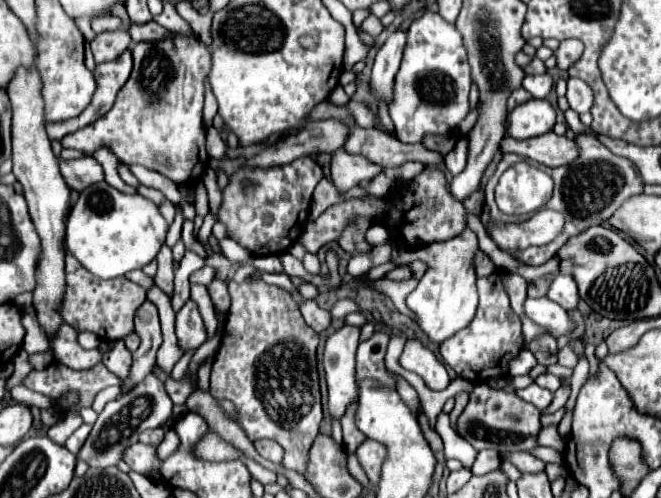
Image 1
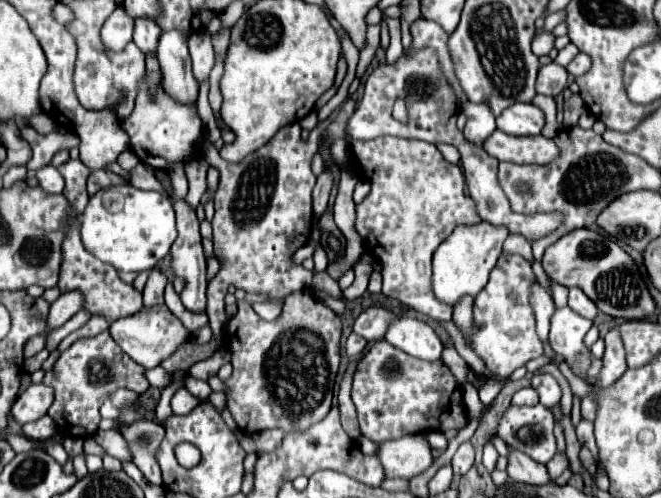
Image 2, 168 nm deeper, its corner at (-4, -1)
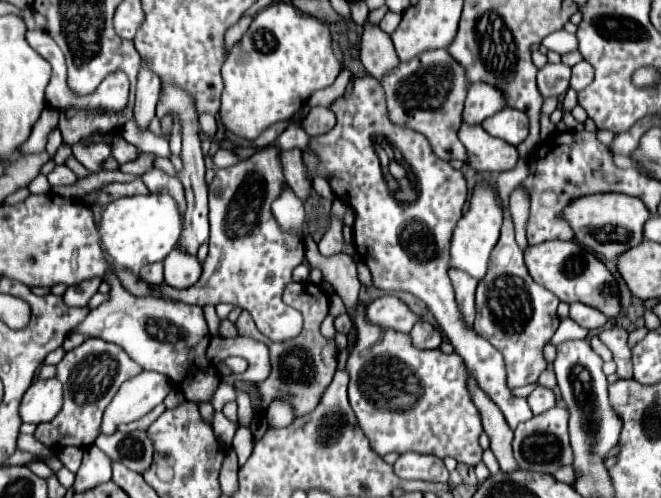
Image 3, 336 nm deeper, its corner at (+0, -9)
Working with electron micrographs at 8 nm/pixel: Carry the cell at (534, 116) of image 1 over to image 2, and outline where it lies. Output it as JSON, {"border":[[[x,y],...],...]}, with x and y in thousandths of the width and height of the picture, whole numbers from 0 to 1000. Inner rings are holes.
{"border":[[[809,209],[770,213],[758,237],[752,237],[752,257],[776,273],[806,273],[818,269],[825,253],[825,229]]]}

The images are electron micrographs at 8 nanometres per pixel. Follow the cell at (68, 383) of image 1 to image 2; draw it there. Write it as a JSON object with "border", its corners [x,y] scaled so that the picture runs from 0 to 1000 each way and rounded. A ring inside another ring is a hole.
{"border":[[[165,667],[147,671],[141,679],[116,683],[104,703],[98,703],[83,735],[68,747],[65,771],[80,779],[83,803],[74,819],[74,835],[83,843],[92,876],[110,880],[135,880],[147,867],[147,851],[153,843],[150,815],[159,795],[174,787],[177,779],[195,779],[201,787],[222,783],[225,767],[216,759],[219,739],[207,735],[180,695],[174,703],[174,683]]]}

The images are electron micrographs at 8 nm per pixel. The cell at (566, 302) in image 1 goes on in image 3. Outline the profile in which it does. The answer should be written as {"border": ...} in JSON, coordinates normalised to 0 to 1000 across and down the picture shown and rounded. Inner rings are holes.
{"border":[[[864,610],[864,639],[888,663],[912,659],[918,651],[915,631],[909,631],[906,622],[897,622],[894,614],[885,614],[885,610]]]}

